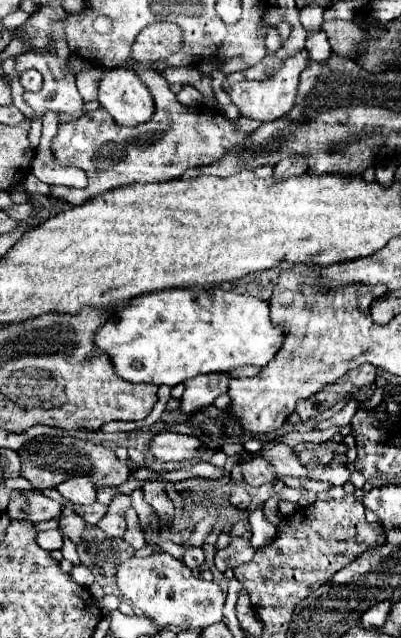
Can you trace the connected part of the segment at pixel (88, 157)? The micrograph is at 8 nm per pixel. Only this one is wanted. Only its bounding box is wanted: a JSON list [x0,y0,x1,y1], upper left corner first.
[52,21,248,205]

